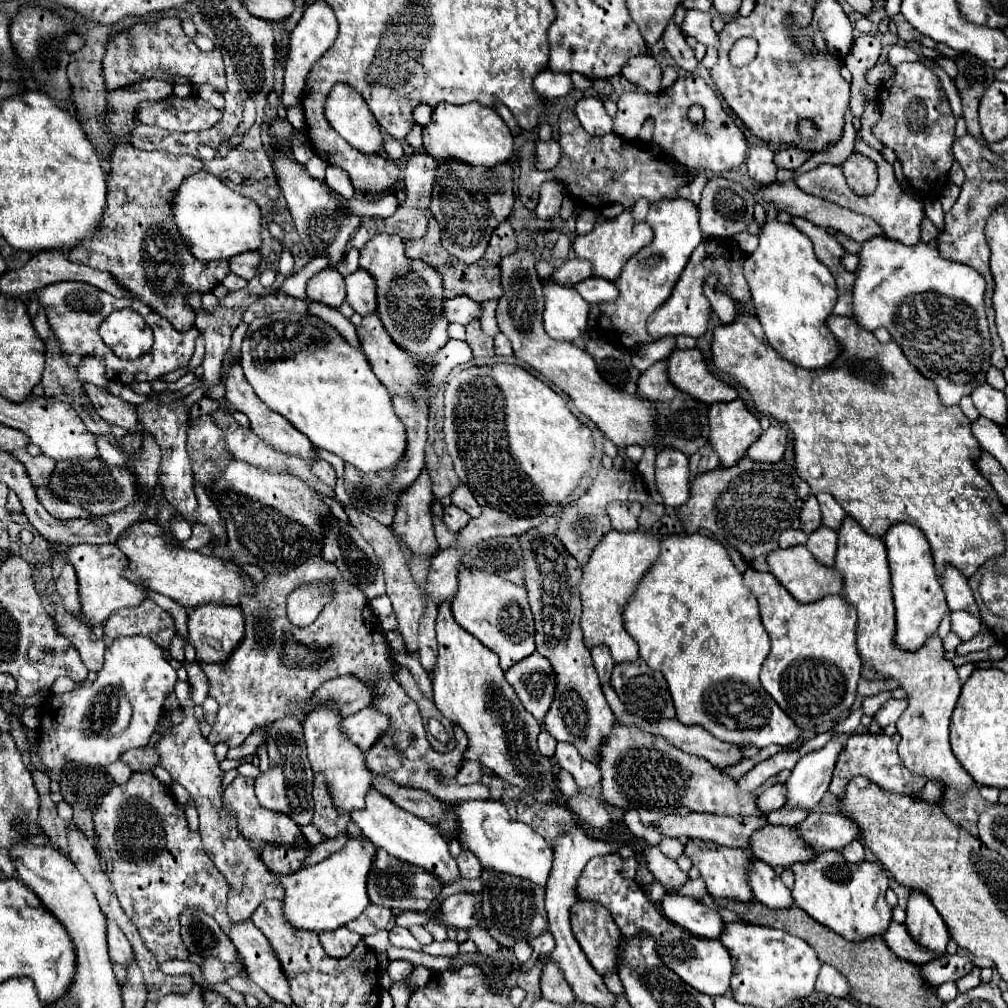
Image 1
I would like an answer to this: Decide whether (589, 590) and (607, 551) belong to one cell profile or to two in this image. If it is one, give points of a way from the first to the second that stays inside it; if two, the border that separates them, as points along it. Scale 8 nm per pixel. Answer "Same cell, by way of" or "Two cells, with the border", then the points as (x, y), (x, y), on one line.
Same cell, by way of (607, 572)

